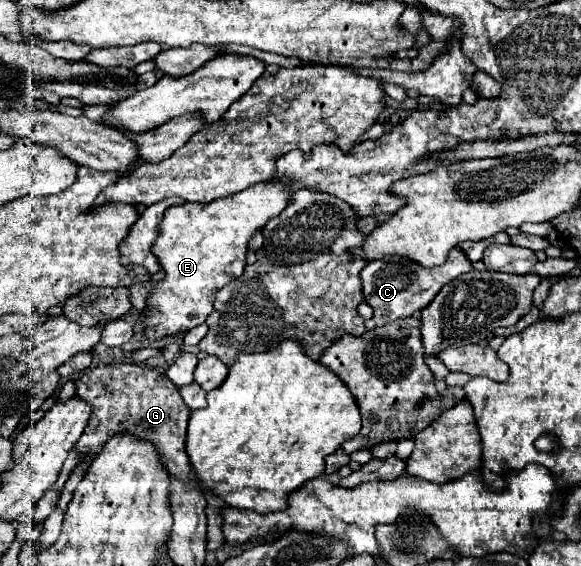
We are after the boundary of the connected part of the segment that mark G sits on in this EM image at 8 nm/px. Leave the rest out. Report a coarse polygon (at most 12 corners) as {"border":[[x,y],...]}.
{"border":[[100,365],[76,381],[92,413],[74,449],[120,433],[152,441],[168,475],[192,475],[190,417],[152,367]]}

